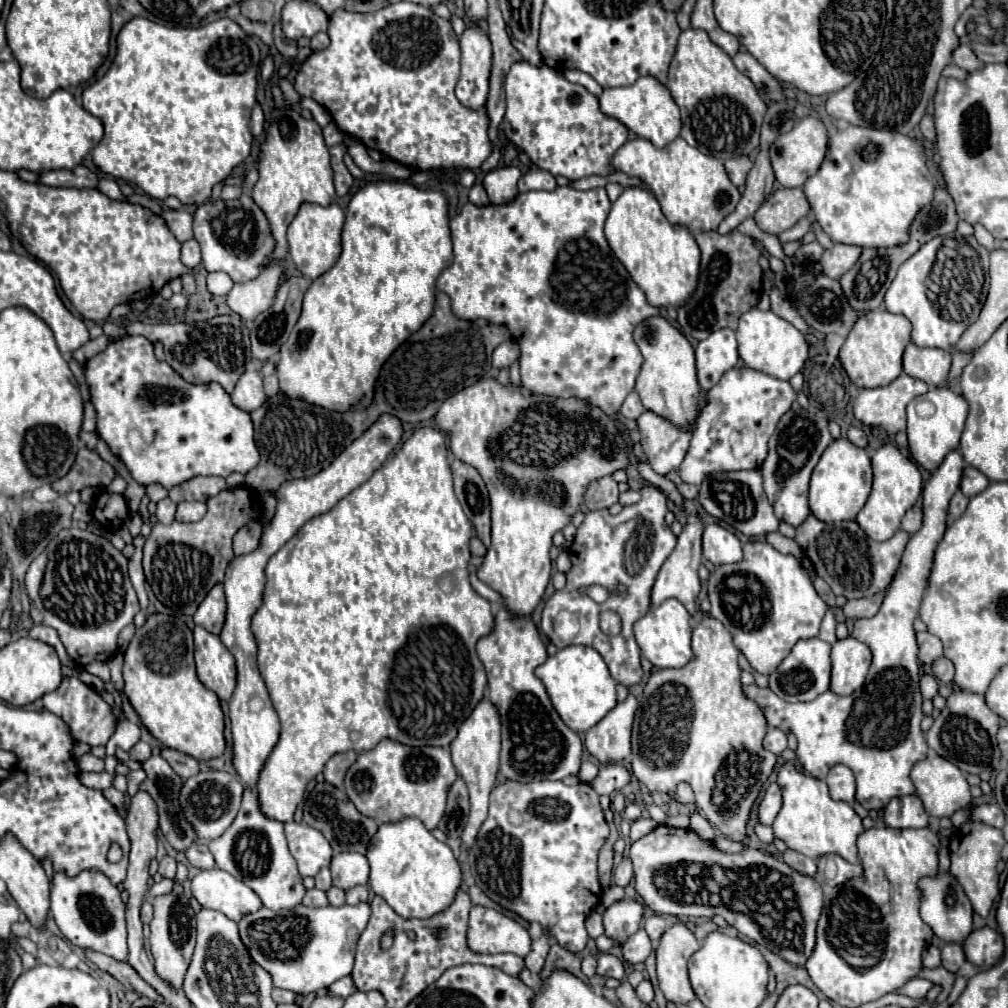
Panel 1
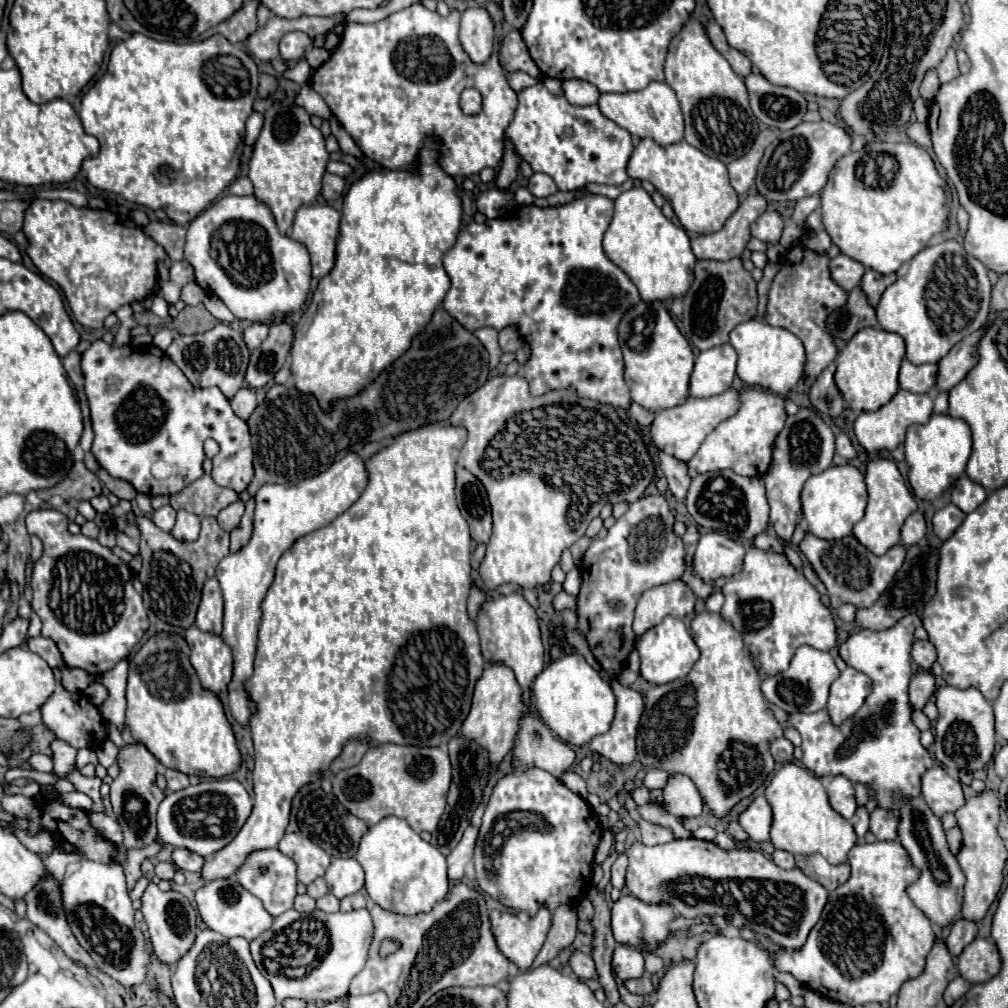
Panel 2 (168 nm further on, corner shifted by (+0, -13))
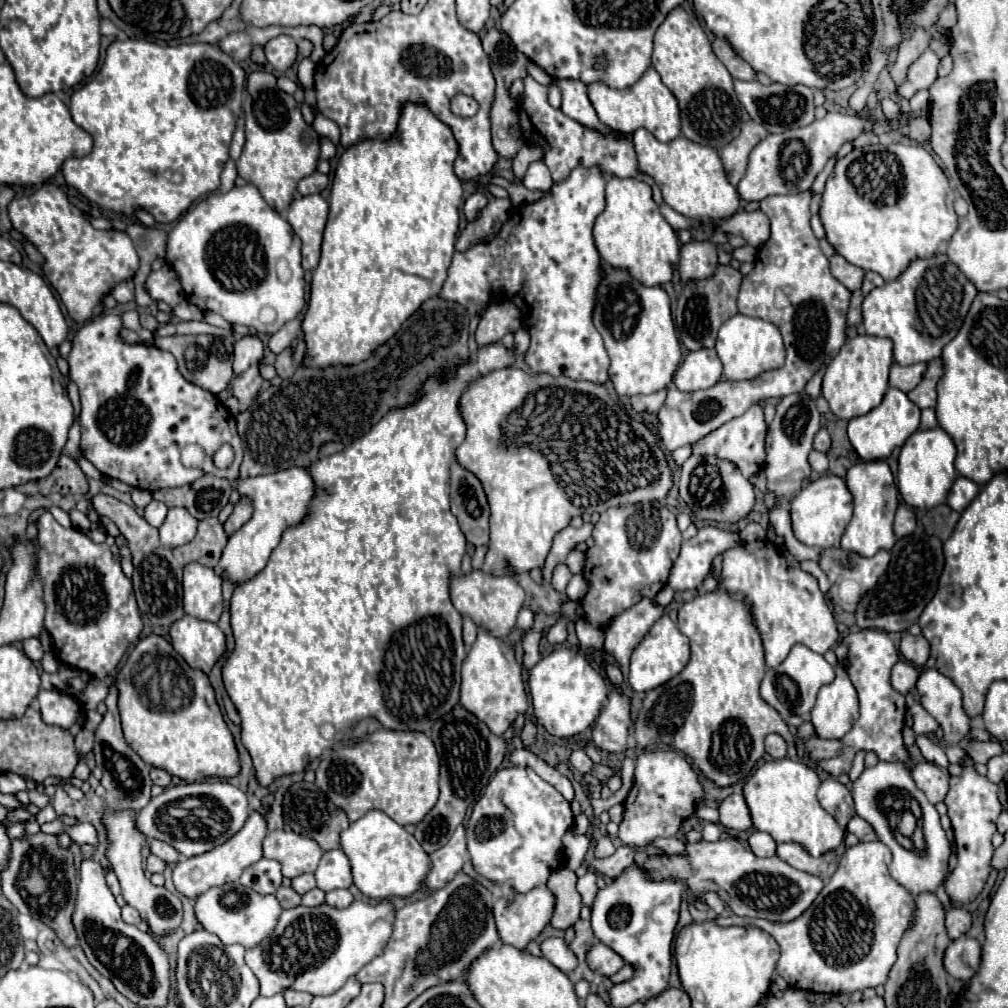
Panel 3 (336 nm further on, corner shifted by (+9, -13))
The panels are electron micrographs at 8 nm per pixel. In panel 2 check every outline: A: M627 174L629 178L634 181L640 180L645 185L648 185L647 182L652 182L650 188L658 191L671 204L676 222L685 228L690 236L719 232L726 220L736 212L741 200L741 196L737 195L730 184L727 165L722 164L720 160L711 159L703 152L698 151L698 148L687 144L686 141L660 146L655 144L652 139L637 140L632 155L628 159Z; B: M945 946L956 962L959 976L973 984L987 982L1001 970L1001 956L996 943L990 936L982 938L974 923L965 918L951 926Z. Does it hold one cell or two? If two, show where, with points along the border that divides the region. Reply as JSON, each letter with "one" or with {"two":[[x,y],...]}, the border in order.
{"A":"one","B":{"two":[[978,934],[959,954],[956,961]]}}

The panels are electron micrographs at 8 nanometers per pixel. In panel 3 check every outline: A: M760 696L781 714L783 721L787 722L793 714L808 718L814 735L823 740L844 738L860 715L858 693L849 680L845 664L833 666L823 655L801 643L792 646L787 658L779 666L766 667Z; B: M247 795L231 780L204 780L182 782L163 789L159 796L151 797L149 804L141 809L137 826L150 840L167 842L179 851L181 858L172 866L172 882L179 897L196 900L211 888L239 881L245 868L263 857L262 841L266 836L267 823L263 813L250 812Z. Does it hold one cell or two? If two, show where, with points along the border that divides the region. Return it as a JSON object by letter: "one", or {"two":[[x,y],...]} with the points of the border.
{"A":{"two":[[834,666],[834,678],[817,693],[808,718]]},"B":{"two":[[251,812],[240,830],[219,846],[200,854],[181,857]]}}

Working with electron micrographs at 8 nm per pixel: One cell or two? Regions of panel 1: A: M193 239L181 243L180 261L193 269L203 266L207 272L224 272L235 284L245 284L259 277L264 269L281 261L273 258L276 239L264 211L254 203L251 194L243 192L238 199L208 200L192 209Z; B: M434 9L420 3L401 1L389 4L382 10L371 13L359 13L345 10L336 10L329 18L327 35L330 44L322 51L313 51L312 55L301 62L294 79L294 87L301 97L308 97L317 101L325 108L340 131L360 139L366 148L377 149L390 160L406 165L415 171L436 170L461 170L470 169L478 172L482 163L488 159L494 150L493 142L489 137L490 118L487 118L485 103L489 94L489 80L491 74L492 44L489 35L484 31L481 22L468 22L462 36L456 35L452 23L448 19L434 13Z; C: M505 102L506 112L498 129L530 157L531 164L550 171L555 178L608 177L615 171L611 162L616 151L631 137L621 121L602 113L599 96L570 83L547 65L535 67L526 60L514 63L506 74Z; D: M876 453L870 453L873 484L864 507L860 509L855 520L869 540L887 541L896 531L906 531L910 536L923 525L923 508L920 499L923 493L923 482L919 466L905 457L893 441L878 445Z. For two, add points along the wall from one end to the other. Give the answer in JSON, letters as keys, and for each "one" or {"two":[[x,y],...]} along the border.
{"A":{"two":[[193,239],[199,245],[201,265]]},"B":{"two":[[459,37],[460,72],[454,86],[455,97],[464,106],[469,108],[484,106]]},"C":"one","D":{"two":[[919,502],[915,503],[901,517],[901,529]]}}

